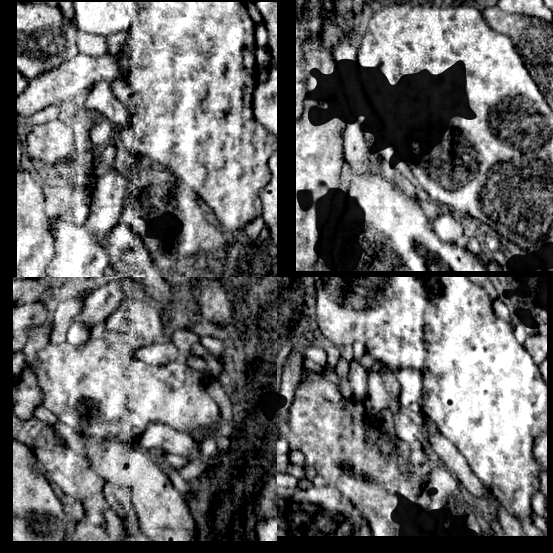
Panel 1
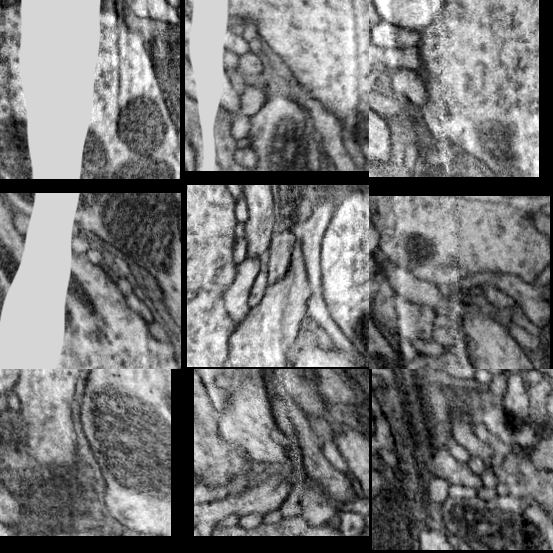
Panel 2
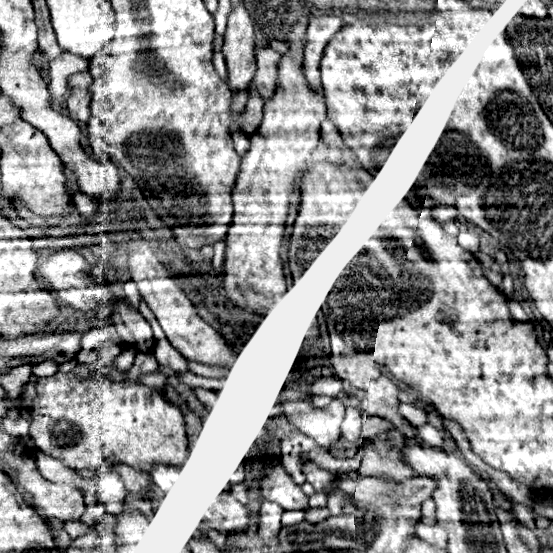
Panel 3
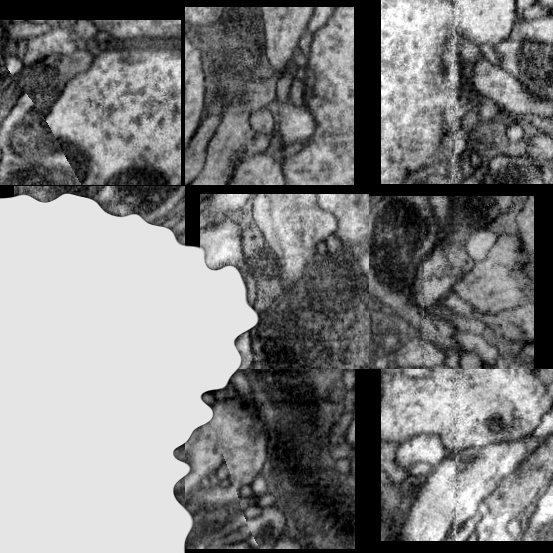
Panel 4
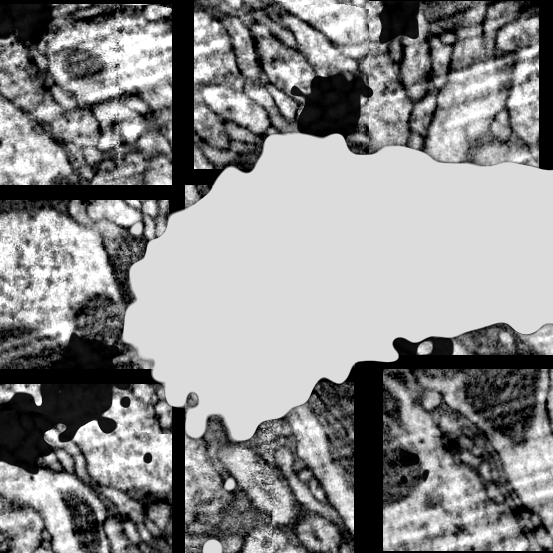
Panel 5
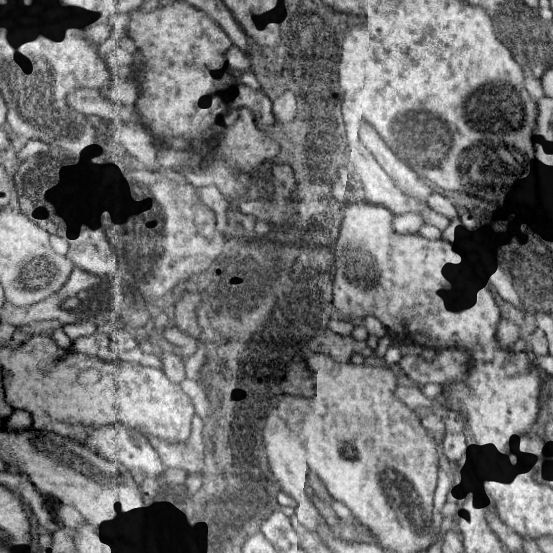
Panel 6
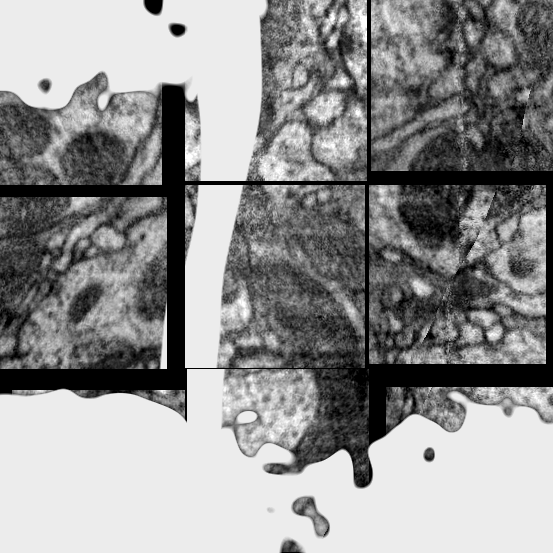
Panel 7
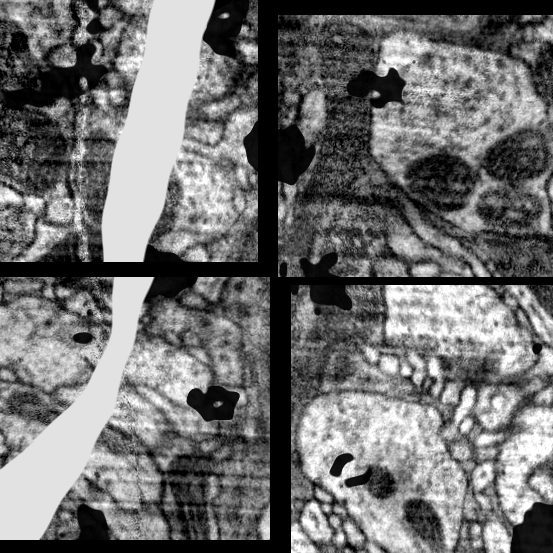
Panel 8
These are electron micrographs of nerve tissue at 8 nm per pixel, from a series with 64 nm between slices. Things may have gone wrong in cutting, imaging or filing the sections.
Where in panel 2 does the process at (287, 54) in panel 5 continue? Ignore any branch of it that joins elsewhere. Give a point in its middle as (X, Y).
(443, 465)

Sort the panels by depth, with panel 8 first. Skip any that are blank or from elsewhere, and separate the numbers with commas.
8, 6, 7, 4, 1, 2, 3, 5

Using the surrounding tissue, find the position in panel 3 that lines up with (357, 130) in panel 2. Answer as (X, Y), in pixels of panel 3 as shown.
(534, 507)

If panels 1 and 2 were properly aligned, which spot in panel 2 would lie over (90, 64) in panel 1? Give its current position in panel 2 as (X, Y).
(391, 51)

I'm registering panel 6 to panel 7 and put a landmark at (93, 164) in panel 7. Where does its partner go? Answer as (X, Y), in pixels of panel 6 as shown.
(424, 140)

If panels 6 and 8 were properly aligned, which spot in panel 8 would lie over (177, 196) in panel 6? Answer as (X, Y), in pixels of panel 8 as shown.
(194, 172)

